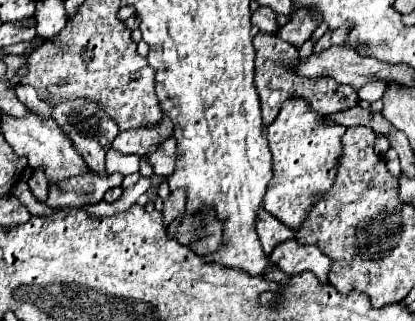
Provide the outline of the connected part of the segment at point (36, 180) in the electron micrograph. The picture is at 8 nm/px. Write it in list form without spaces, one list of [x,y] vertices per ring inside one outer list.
[[[34,170],[34,174],[28,180],[28,186],[30,186],[30,192],[36,196],[38,202],[46,202],[46,198],[48,198],[48,182],[46,182],[46,176],[42,174],[42,170]]]

